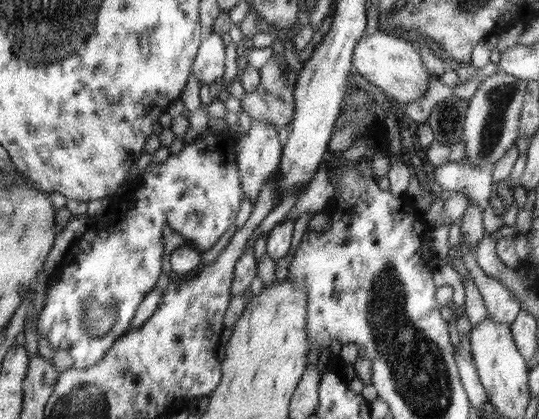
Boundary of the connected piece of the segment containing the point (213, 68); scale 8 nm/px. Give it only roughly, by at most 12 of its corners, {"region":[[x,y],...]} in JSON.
{"region":[[215,32],[192,63],[200,85],[223,81],[225,45]]}

